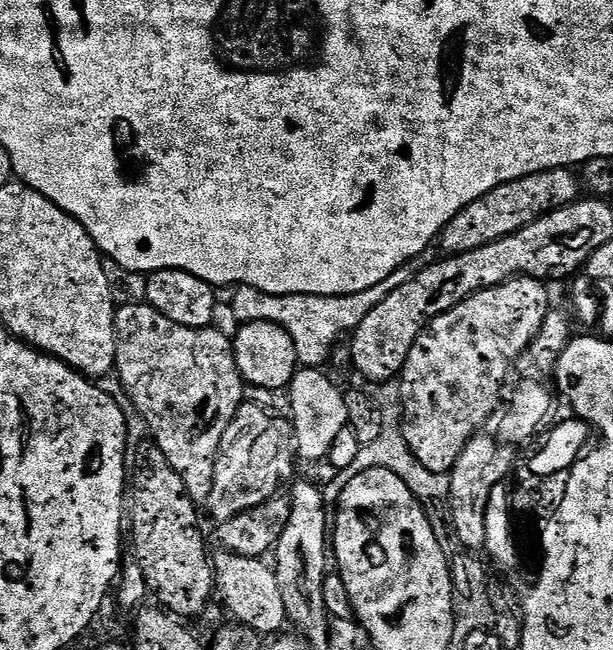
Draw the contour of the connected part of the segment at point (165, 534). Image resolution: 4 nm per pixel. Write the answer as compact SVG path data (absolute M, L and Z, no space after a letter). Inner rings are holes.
M154 442L147 443L148 444L140 444L137 448L135 445L126 457L126 524L129 529L132 527L132 548L136 551L136 553L134 553L134 559L136 563L140 565L142 574L146 578L149 593L154 597L154 600L156 596L157 601L155 600L155 603L159 605L163 611L177 618L196 616L207 606L208 599L214 596L214 568L210 563L210 556L204 553L204 536L199 532L200 516L196 513L198 504L197 501L188 497L188 491L186 490L185 484L182 483L182 478L166 462L166 454L162 454L162 450Z

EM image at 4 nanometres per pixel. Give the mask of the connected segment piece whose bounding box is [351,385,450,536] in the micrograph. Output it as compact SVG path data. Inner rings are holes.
M375 385L372 390L374 403L380 408L382 418L382 430L378 438L369 445L361 447L358 450L358 458L354 458L351 466L353 473L365 472L371 468L385 468L390 470L390 474L398 474L398 478L402 478L402 482L406 482L406 486L410 490L410 494L414 494L414 498L424 507L424 512L432 519L432 529L434 534L446 534L450 531L450 524L447 519L438 520L438 517L447 515L448 495L450 494L450 482L448 481L449 473L435 472L434 470L426 470L426 466L422 466L422 462L418 462L418 458L414 458L414 454L410 450L410 446L406 446L406 438L400 429L400 413L398 404L395 399L390 398L389 385Z

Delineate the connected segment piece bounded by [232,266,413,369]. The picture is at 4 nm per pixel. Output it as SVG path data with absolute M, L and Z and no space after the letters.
M405 266L394 270L390 278L378 282L378 286L370 286L370 290L362 290L358 294L349 296L307 296L306 294L294 294L293 296L279 296L278 294L266 294L262 290L237 287L232 296L232 316L241 325L254 322L273 323L289 335L296 351L297 361L305 368L319 369L328 360L332 347L339 336L347 337L398 286L411 280L413 269Z

